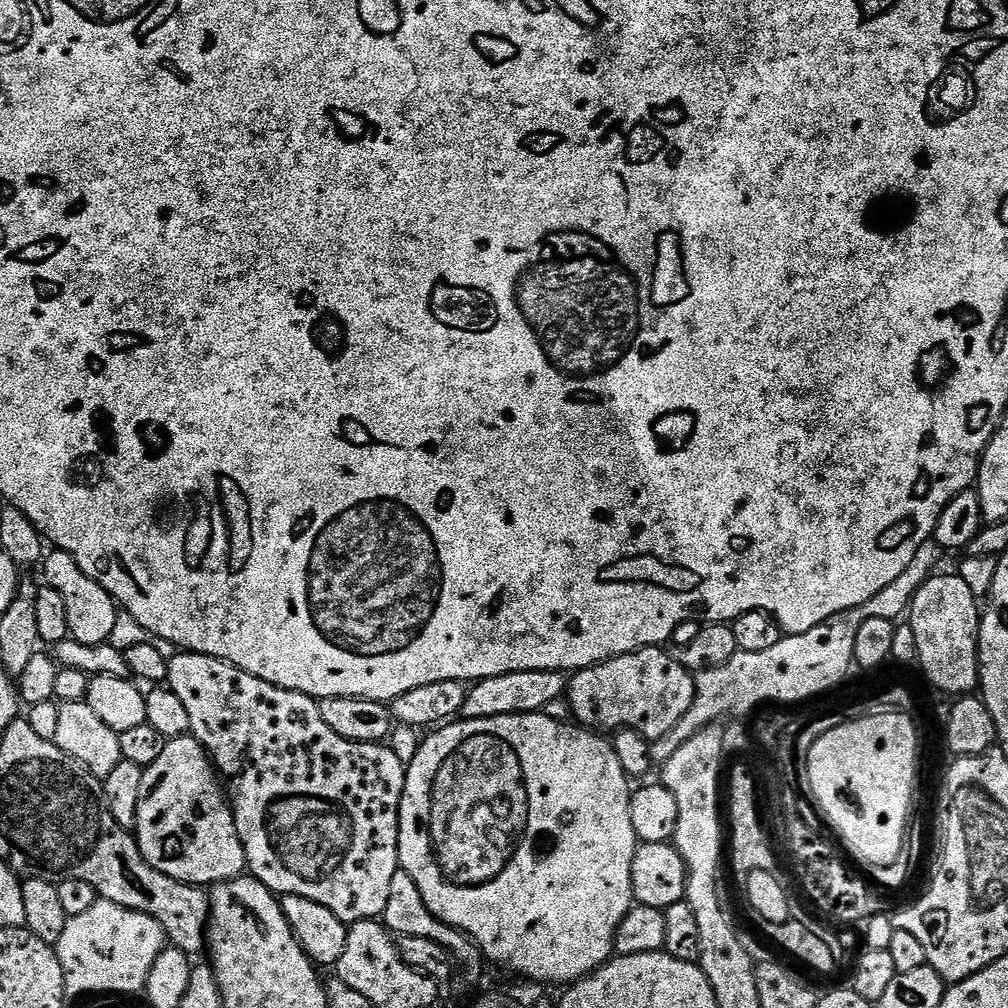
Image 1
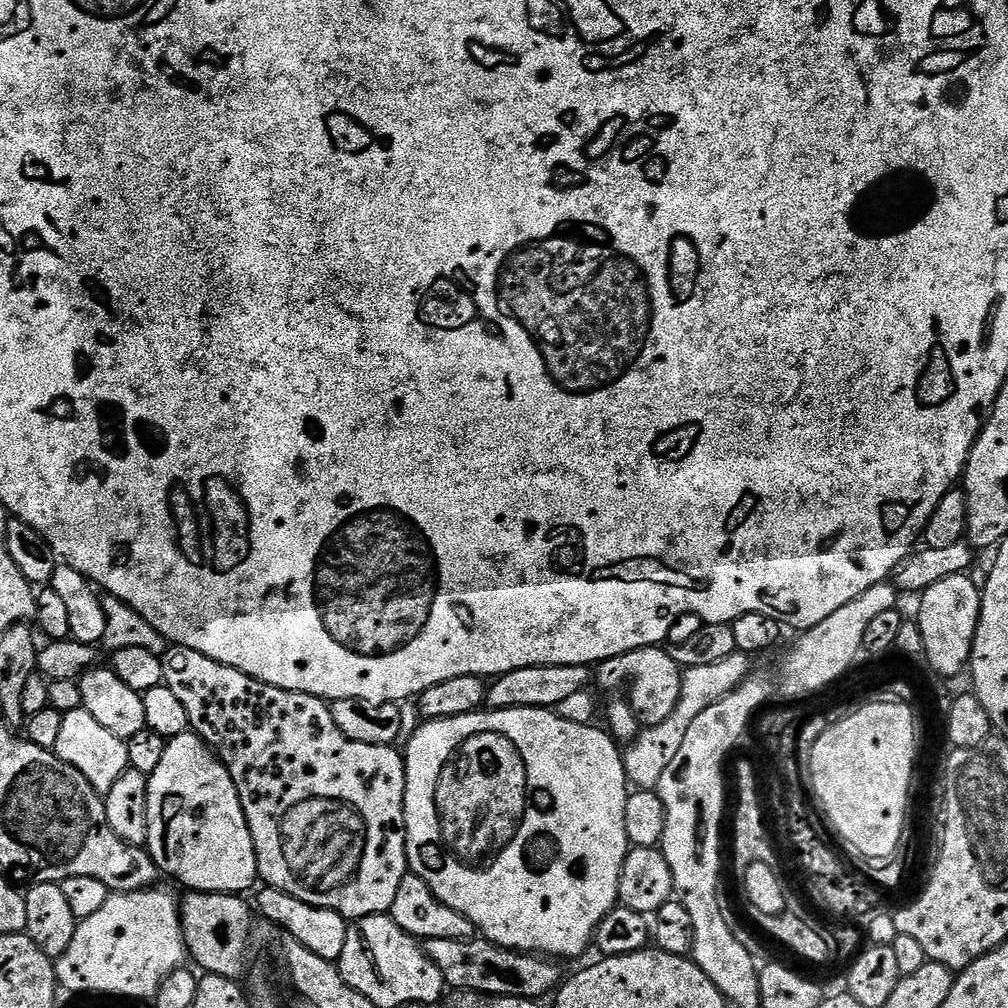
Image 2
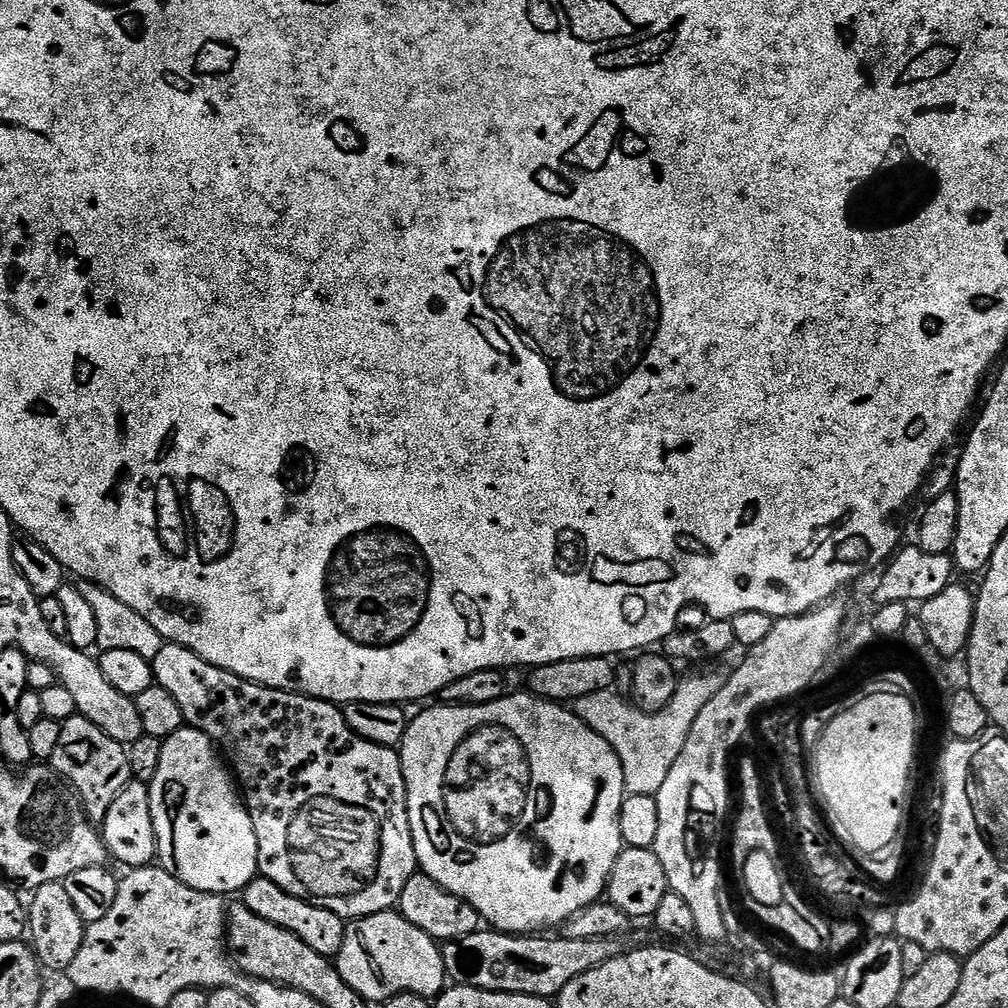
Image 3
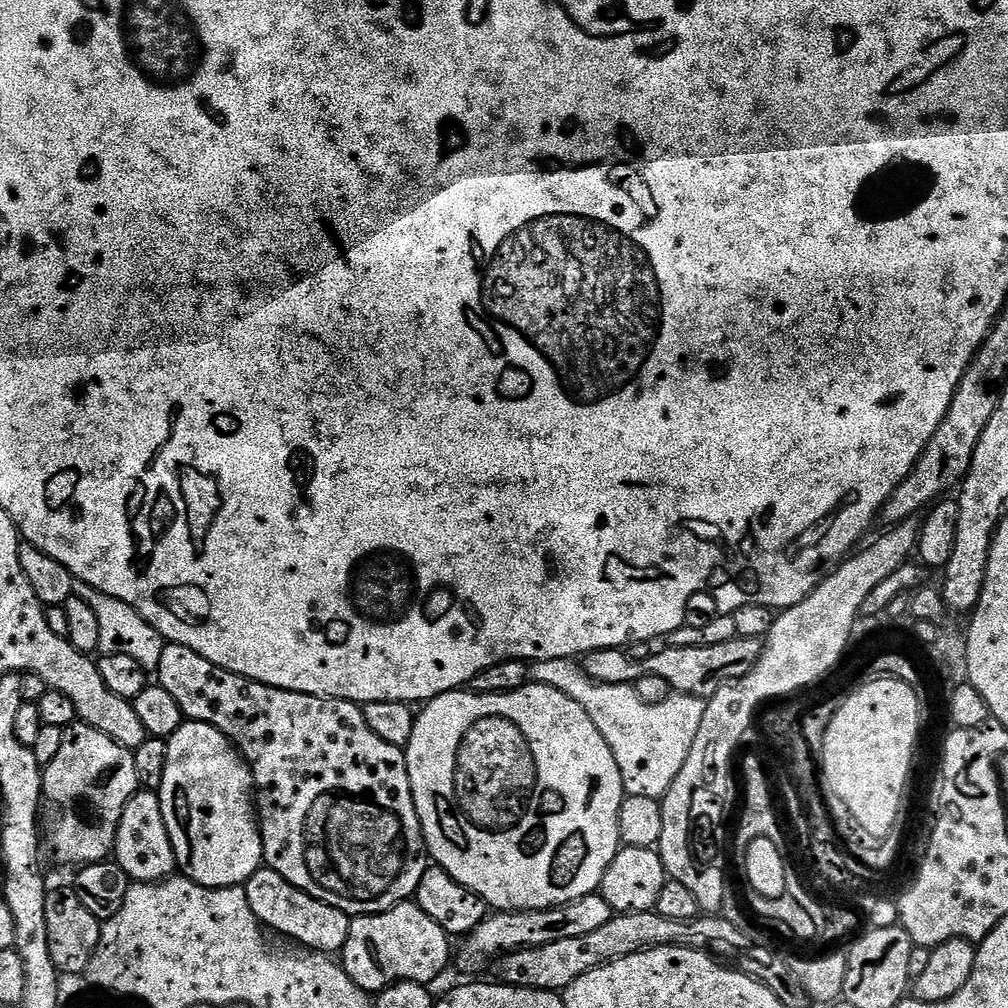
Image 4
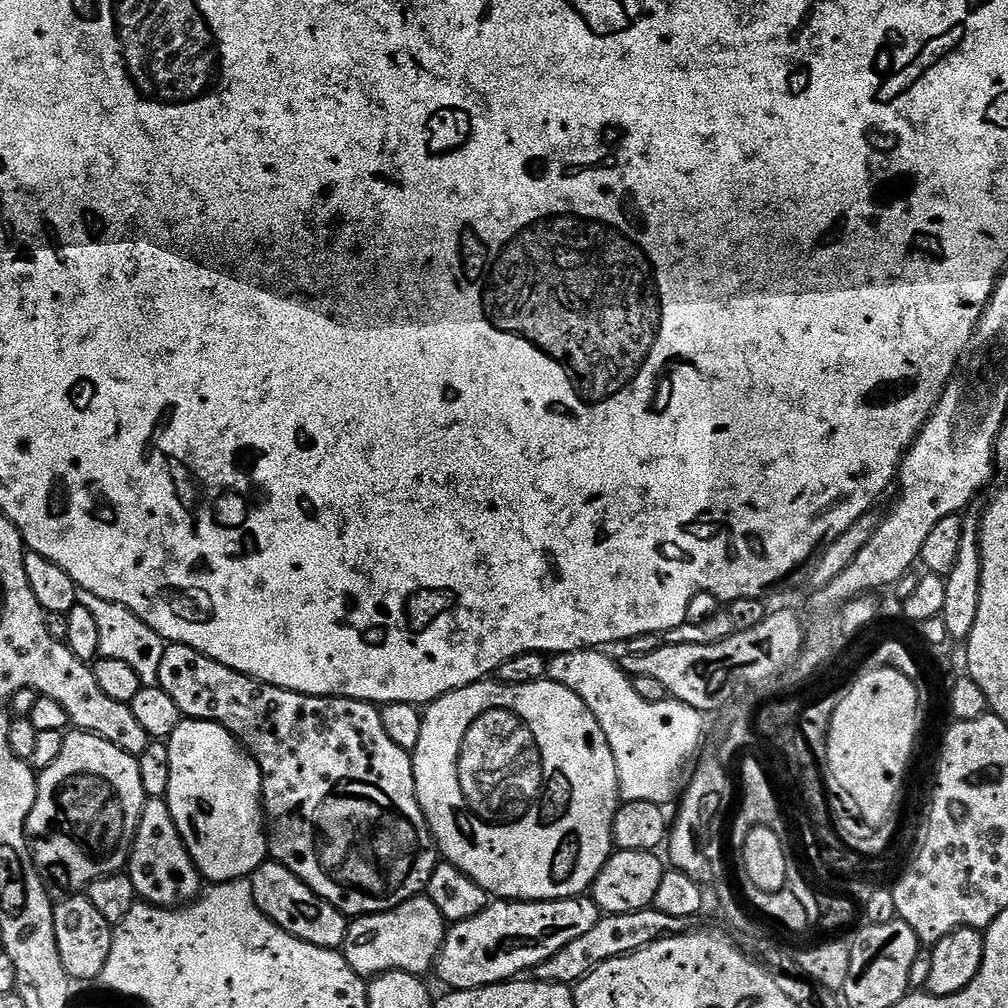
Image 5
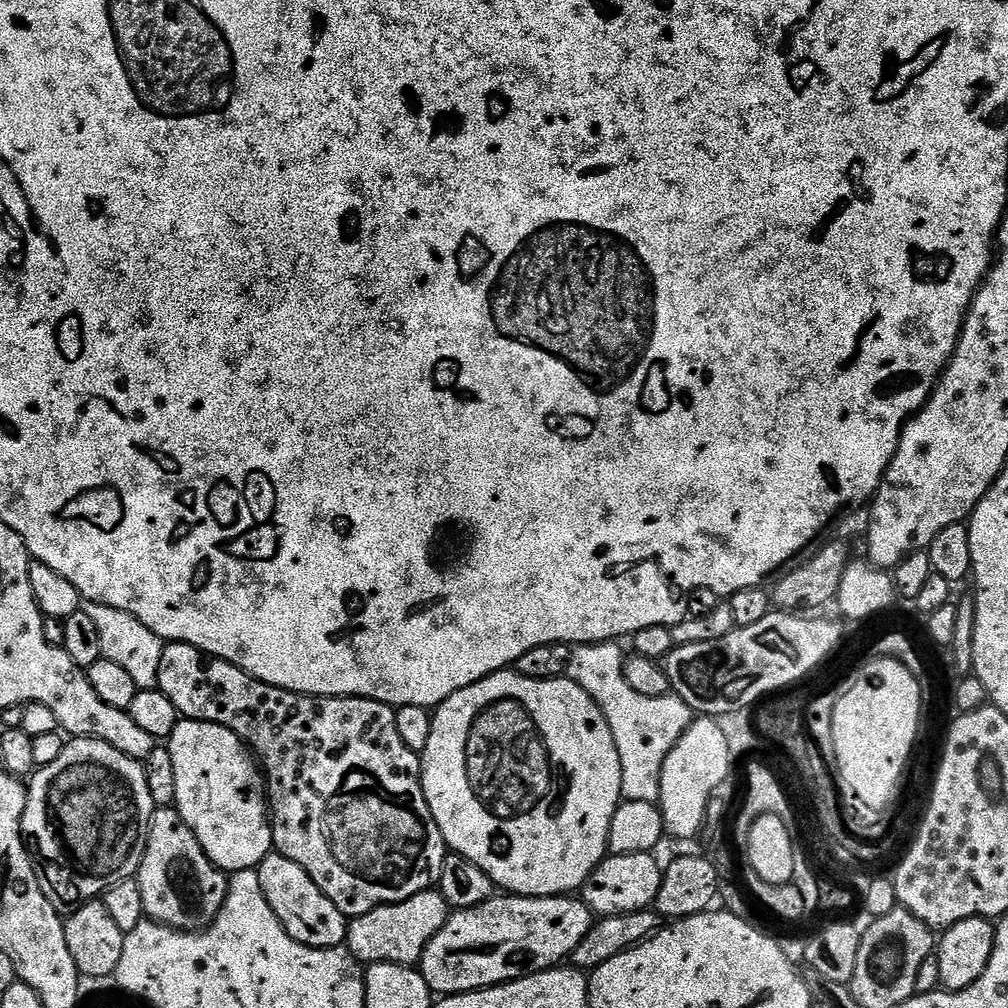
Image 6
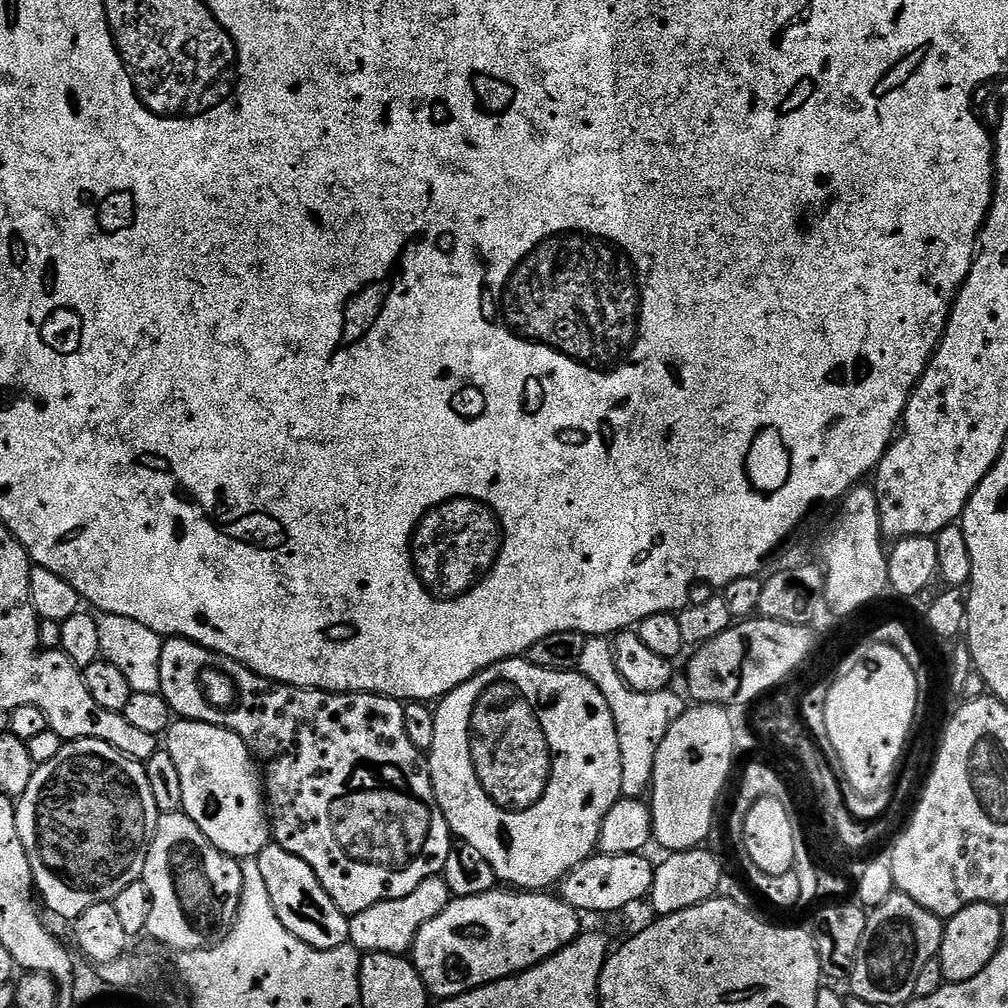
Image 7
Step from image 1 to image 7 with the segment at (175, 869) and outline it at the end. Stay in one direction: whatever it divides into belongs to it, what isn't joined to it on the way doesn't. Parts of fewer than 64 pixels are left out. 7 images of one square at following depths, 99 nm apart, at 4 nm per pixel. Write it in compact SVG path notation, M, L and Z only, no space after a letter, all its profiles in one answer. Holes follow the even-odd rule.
M173 719L166 733L166 751L174 758L174 767L182 781L182 811L189 816L210 838L219 852L237 858L254 858L270 843L270 817L266 811L266 793L262 776L252 751L234 734L225 728L210 726L206 722Z

